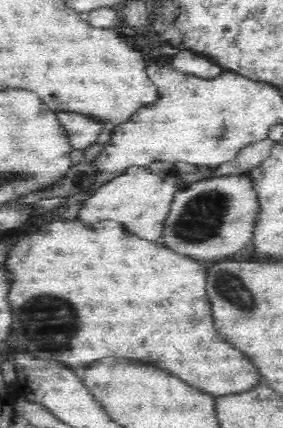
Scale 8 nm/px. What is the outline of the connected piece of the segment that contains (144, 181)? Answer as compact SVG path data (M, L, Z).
M132 167L116 179L103 183L98 190L94 190L91 197L81 205L78 219L84 225L94 225L100 221L118 221L128 233L140 239L156 241L156 237L160 237L160 233L164 231L162 223L165 223L174 195L186 187L185 185L186 182L178 171L160 177L148 171L146 167Z

